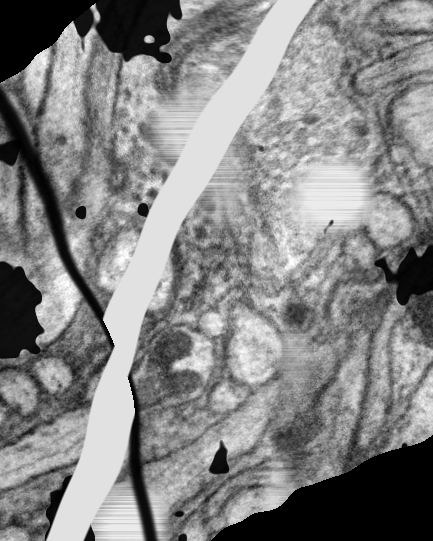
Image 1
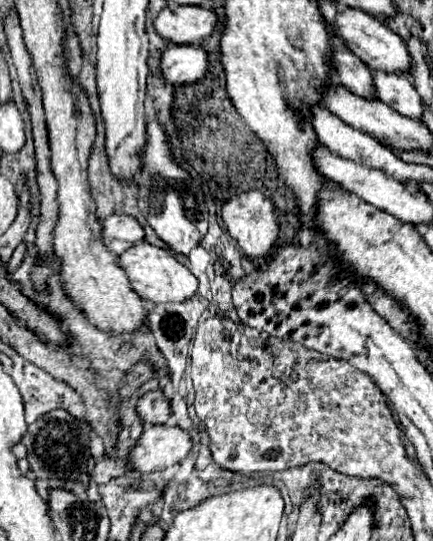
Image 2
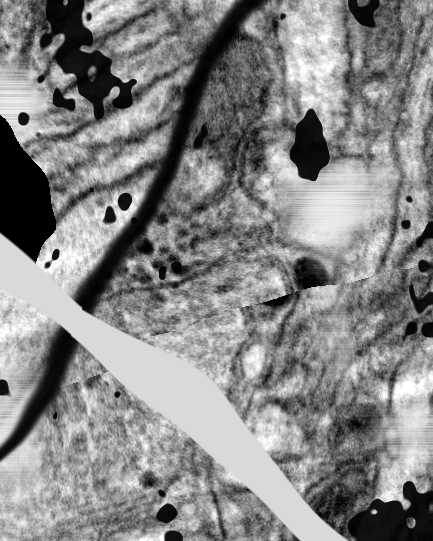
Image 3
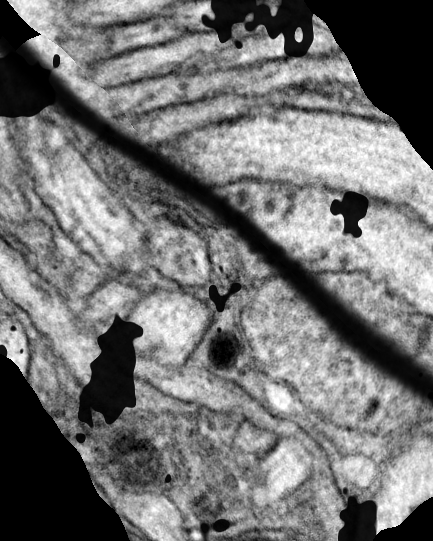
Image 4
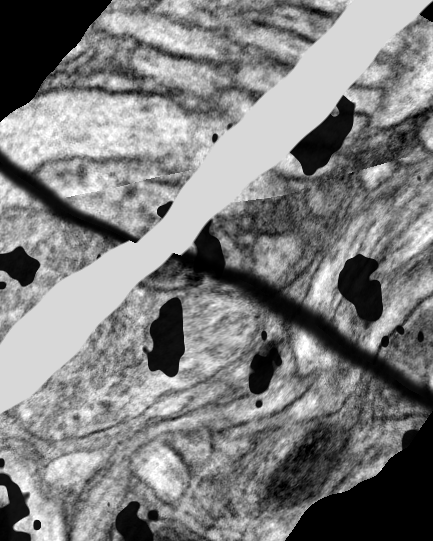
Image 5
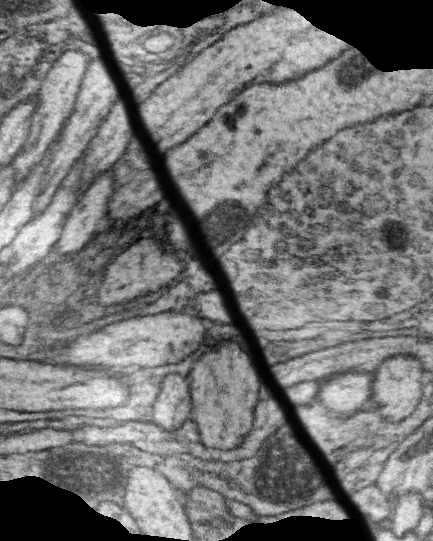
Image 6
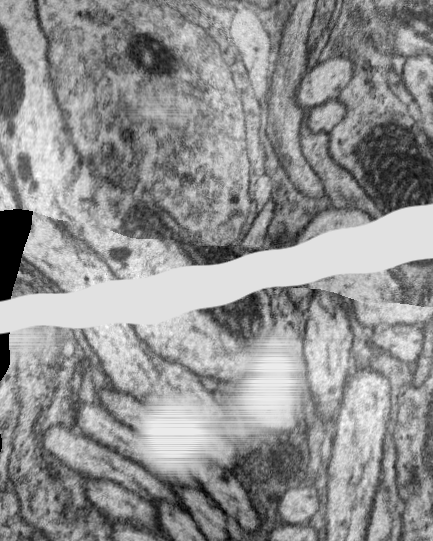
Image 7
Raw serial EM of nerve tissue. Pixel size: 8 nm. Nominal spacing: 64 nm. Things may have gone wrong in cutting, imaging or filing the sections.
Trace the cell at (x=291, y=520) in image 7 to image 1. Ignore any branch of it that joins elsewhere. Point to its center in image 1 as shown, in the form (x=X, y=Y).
(x=52, y=372)

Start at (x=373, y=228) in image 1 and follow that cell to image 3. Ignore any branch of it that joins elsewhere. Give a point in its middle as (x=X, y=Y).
(x=270, y=431)

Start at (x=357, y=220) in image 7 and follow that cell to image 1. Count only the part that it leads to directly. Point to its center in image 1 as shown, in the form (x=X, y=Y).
(x=255, y=352)

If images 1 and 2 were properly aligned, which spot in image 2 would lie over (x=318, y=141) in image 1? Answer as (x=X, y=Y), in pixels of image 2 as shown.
(x=274, y=425)

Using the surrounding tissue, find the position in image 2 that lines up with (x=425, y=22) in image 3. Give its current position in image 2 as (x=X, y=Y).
(x=34, y=40)

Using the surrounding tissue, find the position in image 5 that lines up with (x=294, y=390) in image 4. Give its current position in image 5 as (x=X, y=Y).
(x=155, y=399)

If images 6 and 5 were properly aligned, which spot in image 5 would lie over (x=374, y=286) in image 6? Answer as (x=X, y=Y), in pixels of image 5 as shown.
(x=107, y=398)

